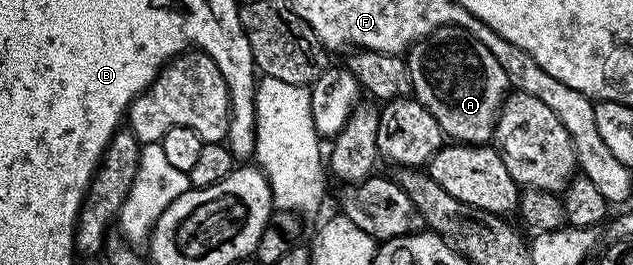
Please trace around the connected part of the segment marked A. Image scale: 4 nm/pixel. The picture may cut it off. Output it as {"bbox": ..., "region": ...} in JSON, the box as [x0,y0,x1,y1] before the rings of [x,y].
{"bbox":[406,24,510,144],"region":[[[447,24],[430,33],[424,40],[417,40],[406,53],[411,95],[438,121],[438,126],[444,131],[449,141],[457,144],[488,144],[496,134],[496,119],[500,116],[500,107],[504,104],[504,97],[510,91],[508,75],[502,70],[502,62],[486,50],[482,42],[469,29],[455,24]]]}

